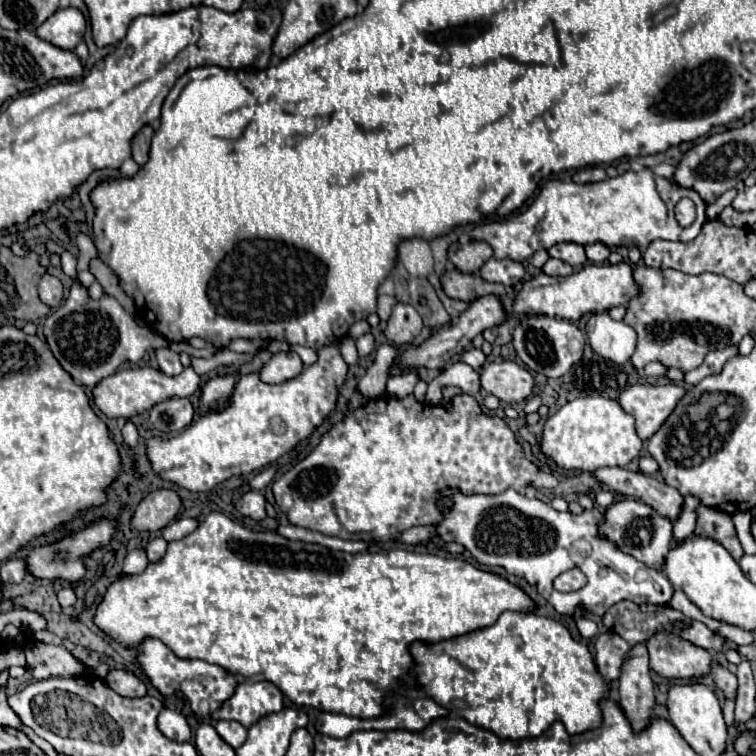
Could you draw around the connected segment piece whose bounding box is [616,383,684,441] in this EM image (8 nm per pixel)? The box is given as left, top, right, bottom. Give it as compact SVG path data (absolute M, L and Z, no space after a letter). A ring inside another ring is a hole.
M632 385L618 395L620 407L636 419L636 433L642 441L650 439L654 431L666 421L670 411L674 411L678 399L682 399L684 389L668 385Z

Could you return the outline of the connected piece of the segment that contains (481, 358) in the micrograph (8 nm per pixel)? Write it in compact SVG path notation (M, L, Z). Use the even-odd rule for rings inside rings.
M468 349L460 355L460 359L465 363L470 363L470 367L474 369L480 369L486 363L486 355L480 349Z

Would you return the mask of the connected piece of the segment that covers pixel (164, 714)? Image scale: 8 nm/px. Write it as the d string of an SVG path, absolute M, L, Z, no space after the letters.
M166 707L158 715L158 729L164 737L168 737L172 741L178 741L178 743L190 741L190 735L192 735L184 715L180 715L178 711L166 709Z

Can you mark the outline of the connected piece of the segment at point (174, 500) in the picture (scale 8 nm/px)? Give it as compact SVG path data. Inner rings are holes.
M158 489L152 491L136 509L132 525L140 531L158 531L164 529L170 521L176 519L180 511L180 497L172 489Z

